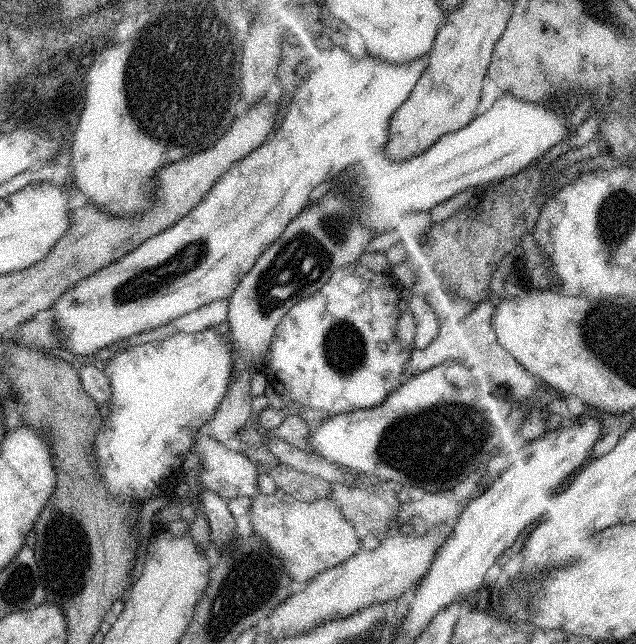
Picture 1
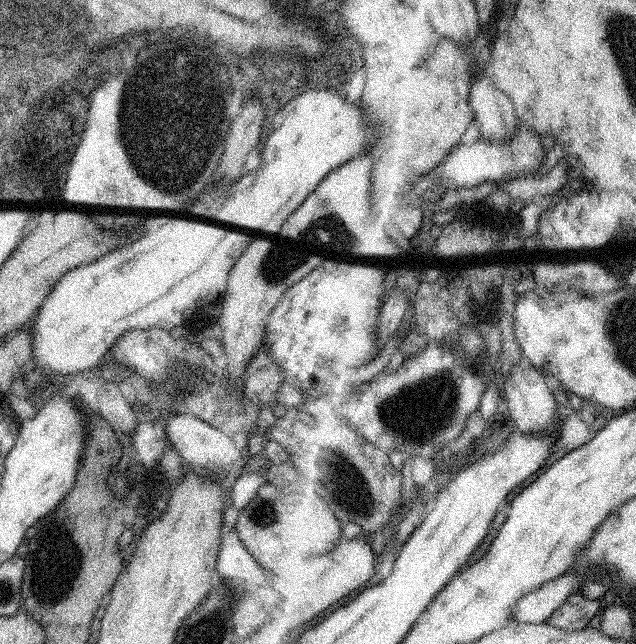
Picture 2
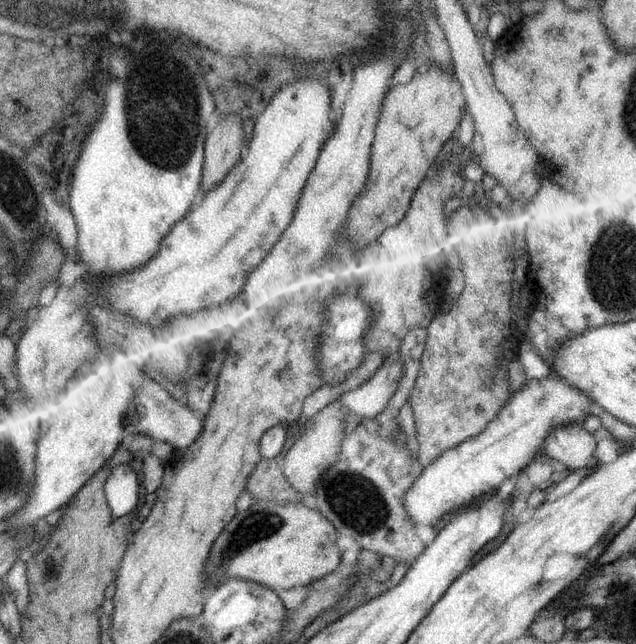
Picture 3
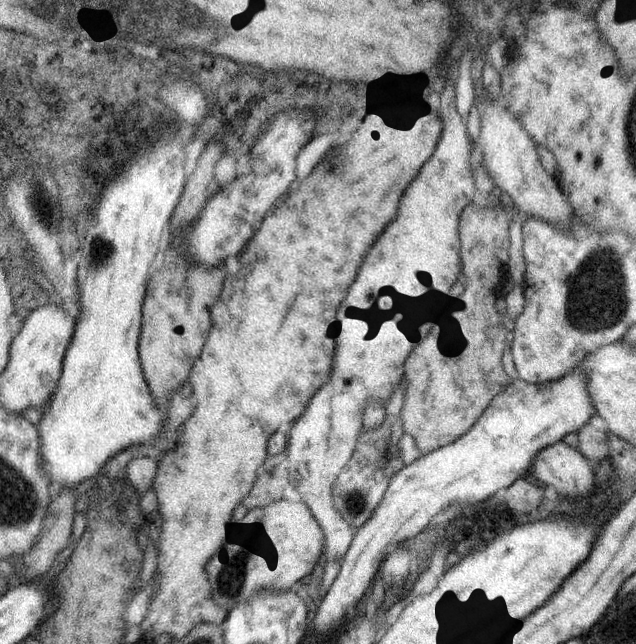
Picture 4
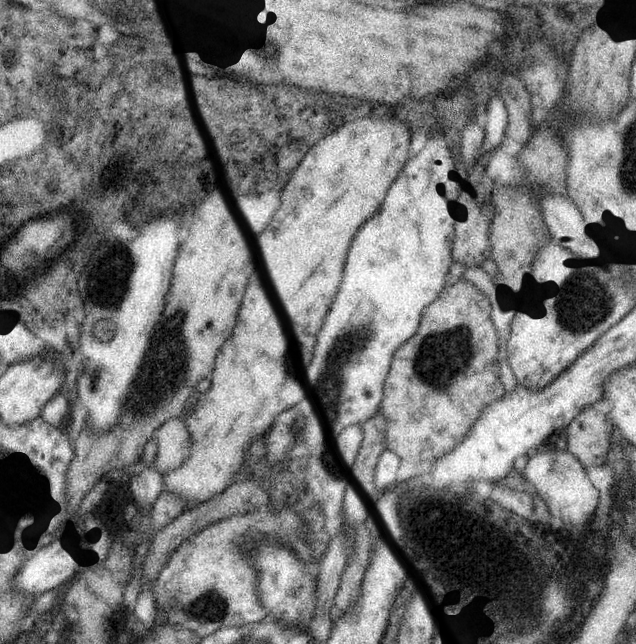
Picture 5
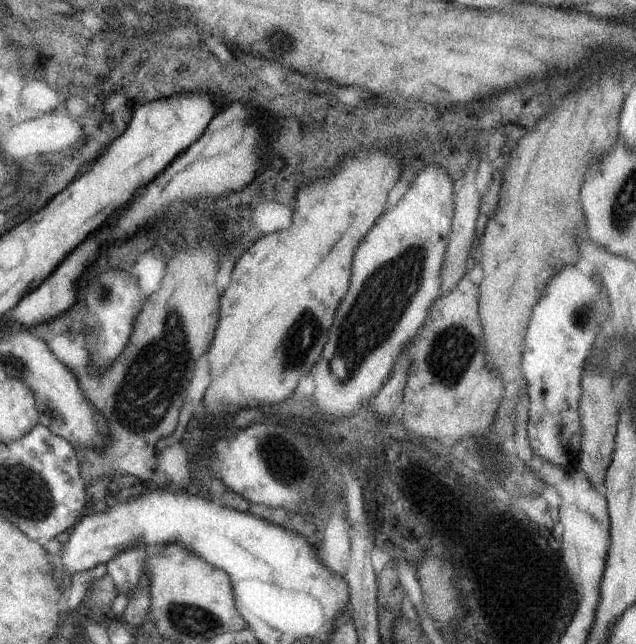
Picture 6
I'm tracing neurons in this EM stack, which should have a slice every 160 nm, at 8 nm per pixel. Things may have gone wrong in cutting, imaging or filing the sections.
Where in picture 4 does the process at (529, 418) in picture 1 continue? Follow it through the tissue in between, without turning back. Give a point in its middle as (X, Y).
(560, 467)

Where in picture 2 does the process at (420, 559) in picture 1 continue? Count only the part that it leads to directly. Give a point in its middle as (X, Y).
(307, 588)

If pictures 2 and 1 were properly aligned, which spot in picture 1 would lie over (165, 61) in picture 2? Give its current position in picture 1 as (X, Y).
(171, 38)

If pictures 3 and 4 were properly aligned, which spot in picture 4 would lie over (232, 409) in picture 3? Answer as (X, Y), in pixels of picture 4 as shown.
(226, 414)

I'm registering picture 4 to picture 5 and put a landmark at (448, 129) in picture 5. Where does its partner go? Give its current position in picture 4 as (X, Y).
(459, 130)

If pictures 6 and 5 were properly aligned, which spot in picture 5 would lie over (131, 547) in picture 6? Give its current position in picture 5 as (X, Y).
(136, 545)

